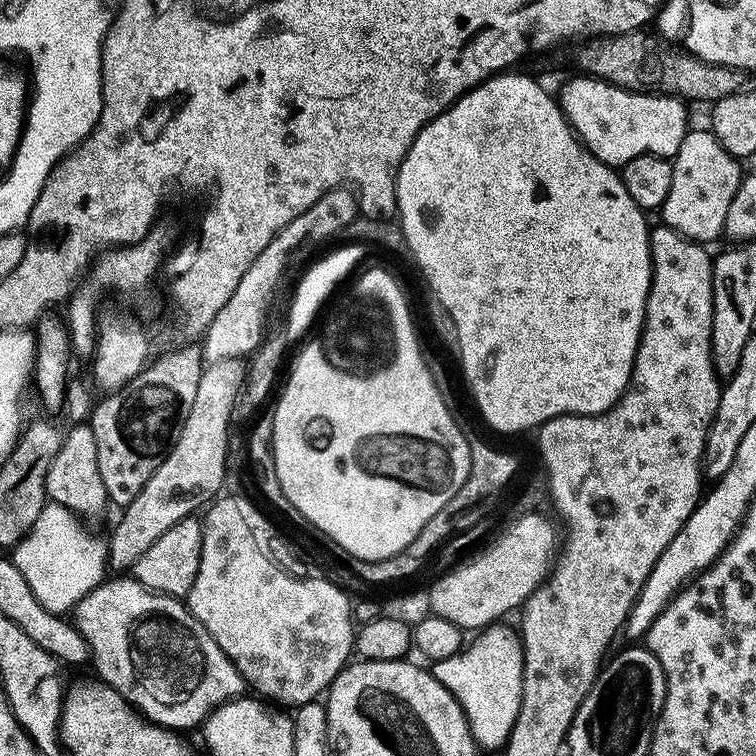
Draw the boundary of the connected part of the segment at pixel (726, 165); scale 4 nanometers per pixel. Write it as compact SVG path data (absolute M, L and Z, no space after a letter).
M689 131L674 158L674 182L670 185L670 196L662 209L663 227L682 234L695 244L712 246L716 239L724 236L726 214L730 214L734 194L738 194L745 178L745 169L740 168L743 168L741 161L726 154L711 131Z

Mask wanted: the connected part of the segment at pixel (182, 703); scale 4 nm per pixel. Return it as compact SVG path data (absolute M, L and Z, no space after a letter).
M112 578L95 588L75 608L74 625L89 644L90 664L96 667L95 675L122 694L122 698L126 698L126 702L145 720L159 728L171 728L173 732L188 734L191 728L199 729L207 724L222 705L245 695L242 674L224 653L222 646L214 642L202 622L198 622L187 603L175 596L160 596L134 578Z

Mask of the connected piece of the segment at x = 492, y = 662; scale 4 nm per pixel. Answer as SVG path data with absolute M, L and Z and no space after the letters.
M497 622L485 628L458 655L435 665L436 681L446 686L462 706L476 739L476 747L485 753L508 747L524 697L524 641L521 633Z

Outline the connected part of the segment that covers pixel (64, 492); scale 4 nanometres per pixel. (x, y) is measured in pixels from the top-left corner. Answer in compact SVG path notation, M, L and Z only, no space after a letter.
M80 422L66 432L58 458L50 466L46 490L51 503L61 504L79 518L100 516L110 508L106 482L102 482L102 466L98 462L98 438L87 423Z

